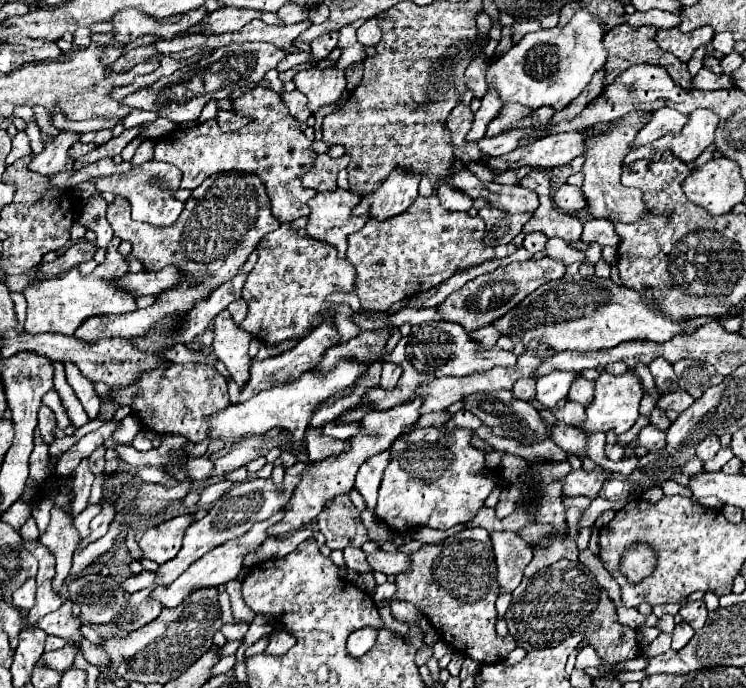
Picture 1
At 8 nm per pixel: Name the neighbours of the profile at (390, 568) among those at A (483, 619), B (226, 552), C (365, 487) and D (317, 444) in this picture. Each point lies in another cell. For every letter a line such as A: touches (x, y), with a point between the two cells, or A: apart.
A: touches (409, 566)
B: apart
C: apart
D: apart

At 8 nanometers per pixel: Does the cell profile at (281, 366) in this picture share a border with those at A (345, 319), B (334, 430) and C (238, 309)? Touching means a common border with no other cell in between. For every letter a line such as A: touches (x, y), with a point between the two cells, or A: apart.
A: touches (337, 330)
B: apart
C: apart

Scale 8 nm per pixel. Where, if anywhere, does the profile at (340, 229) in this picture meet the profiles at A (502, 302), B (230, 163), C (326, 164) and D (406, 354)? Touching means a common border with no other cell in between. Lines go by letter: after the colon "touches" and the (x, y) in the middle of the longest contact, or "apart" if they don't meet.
A: apart
B: touches (309, 205)
C: touches (326, 190)
D: apart

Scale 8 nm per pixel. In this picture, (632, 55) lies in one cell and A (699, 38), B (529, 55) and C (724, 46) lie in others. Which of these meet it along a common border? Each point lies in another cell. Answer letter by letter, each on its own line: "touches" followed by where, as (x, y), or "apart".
A: touches (666, 50)
B: touches (606, 50)
C: apart

